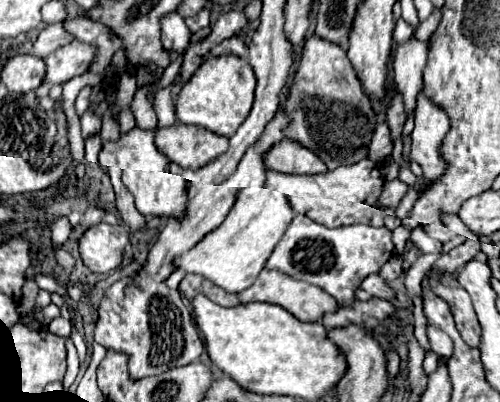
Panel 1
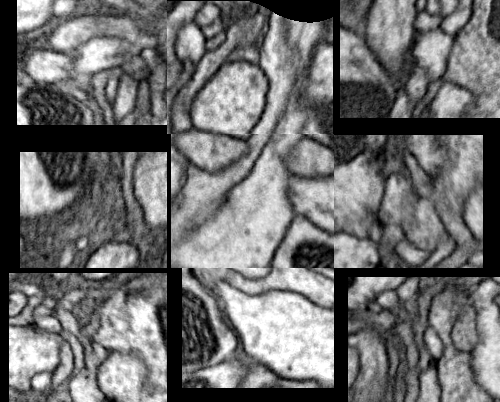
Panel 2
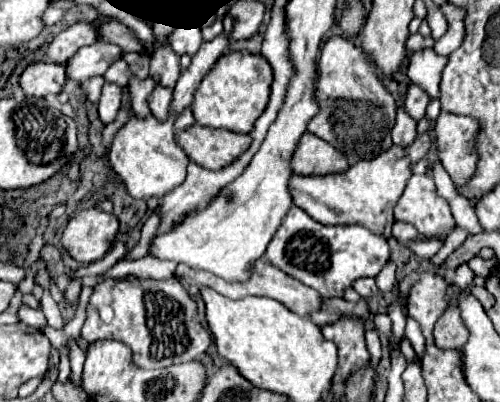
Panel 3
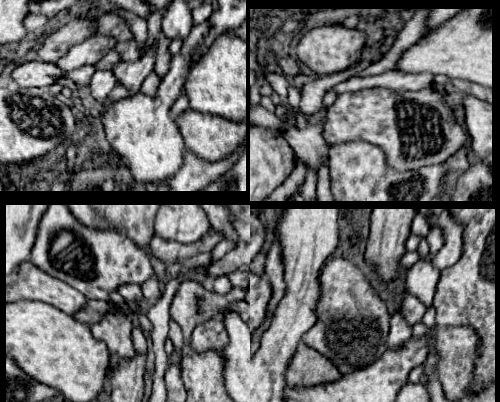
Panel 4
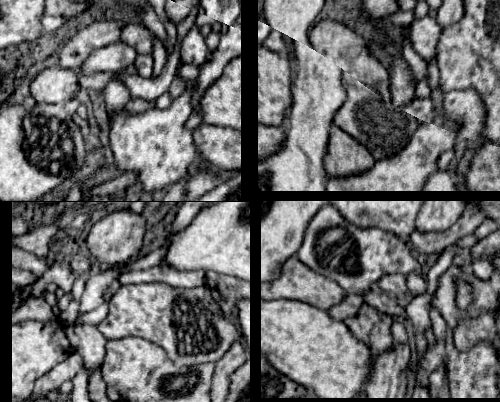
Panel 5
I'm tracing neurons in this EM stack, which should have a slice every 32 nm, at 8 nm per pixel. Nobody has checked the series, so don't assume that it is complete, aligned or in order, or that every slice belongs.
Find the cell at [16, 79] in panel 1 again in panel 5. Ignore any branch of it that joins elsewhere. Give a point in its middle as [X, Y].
[55, 85]

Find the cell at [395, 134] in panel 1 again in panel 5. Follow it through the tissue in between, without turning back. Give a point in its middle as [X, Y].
[419, 69]

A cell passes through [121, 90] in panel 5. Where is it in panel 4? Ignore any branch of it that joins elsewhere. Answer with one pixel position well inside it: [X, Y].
[103, 82]

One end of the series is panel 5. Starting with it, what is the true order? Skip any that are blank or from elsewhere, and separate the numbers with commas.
5, 4, 3, 2, 1

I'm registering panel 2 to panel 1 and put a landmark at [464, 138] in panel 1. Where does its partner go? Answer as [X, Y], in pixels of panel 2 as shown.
[482, 108]

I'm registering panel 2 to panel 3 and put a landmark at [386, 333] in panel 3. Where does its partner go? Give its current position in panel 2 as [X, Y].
[405, 337]

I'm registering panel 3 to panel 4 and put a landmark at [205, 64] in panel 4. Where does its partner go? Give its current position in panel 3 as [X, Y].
[215, 82]

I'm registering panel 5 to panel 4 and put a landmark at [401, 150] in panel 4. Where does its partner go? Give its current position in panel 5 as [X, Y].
[176, 349]

